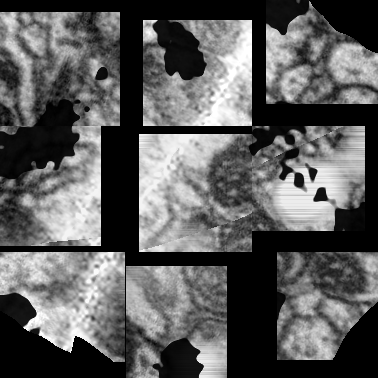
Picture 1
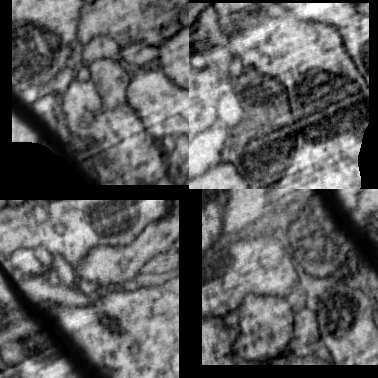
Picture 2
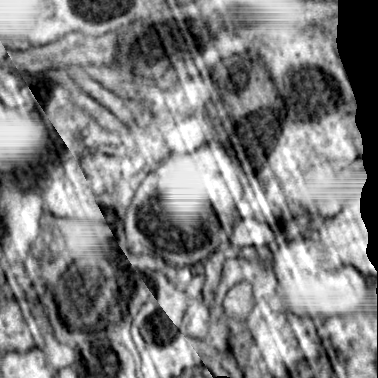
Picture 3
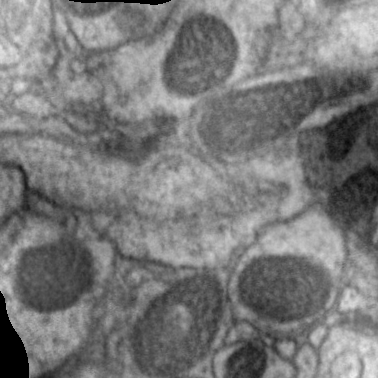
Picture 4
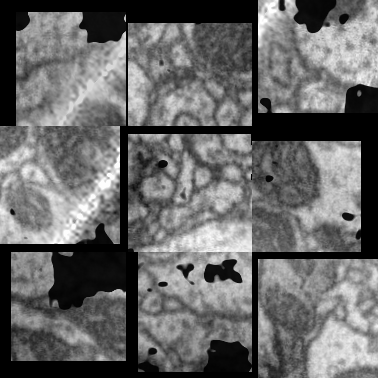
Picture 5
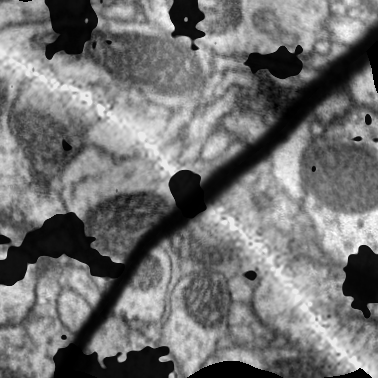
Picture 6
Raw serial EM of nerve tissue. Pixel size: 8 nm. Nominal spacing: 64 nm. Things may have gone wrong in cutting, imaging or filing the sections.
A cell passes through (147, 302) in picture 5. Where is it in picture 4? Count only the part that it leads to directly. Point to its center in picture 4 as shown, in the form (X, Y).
(241, 202)

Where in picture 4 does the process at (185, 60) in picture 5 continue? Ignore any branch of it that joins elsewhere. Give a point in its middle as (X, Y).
(349, 301)

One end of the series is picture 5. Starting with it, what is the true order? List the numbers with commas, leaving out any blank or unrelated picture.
5, 4, 6, 3, 1, 2

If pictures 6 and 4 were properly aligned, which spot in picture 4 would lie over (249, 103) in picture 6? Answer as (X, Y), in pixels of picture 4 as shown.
(167, 163)

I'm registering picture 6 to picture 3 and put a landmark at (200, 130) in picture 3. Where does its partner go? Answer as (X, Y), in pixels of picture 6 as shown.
(106, 135)

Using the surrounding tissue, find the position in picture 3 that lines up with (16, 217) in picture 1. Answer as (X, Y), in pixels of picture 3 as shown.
(41, 93)

